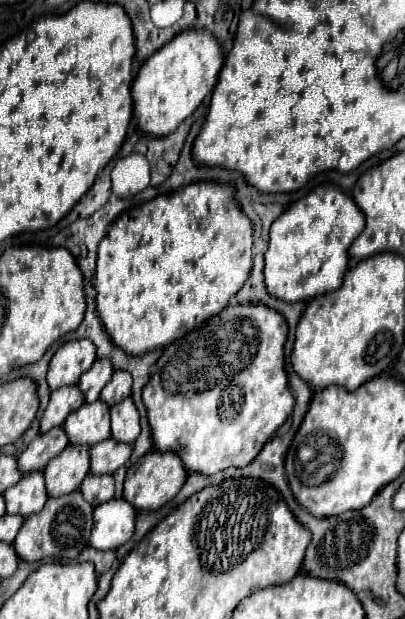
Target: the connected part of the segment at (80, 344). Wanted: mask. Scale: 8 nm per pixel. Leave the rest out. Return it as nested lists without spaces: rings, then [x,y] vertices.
[[[77,339],[63,343],[53,355],[47,371],[47,383],[51,389],[63,385],[75,385],[91,363],[95,361],[95,349],[89,339]]]

